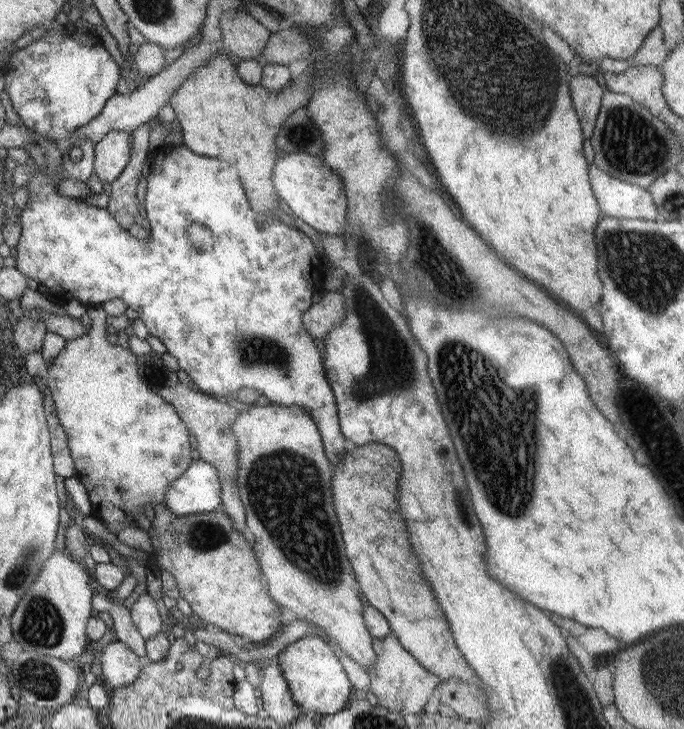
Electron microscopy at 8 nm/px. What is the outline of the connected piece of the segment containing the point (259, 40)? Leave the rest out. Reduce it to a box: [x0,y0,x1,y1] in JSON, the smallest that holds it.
[219,12,270,61]

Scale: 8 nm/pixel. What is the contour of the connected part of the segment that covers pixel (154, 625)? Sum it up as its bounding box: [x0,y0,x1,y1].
[130,592,162,640]

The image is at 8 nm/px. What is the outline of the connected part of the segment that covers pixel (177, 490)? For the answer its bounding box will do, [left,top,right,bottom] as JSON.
[163,460,220,516]

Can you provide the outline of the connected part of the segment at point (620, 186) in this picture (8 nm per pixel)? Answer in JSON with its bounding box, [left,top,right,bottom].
[587,162,659,221]

